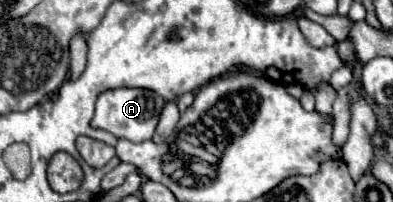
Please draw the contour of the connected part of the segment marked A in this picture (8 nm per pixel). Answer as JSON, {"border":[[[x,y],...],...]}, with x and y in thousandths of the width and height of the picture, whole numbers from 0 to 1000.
{"border":[[[285,441],[265,450],[244,500],[244,569],[234,589],[234,629],[270,639],[295,678],[316,678],[326,698],[372,698],[387,688],[392,639],[402,619],[407,550],[417,530],[417,490],[377,441]]]}

